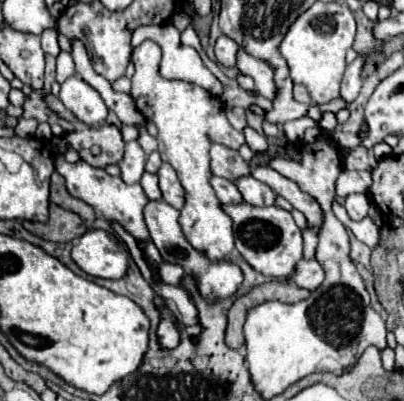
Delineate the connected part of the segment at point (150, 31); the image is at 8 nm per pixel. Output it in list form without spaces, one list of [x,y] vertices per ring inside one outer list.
[[[172,24],[160,26],[138,26],[132,32],[132,48],[140,46],[144,40],[154,40],[162,48],[160,74],[164,78],[178,78],[186,82],[194,82],[208,92],[220,96],[222,84],[212,76],[212,72],[204,66],[198,52],[190,46],[184,46],[180,40],[180,32]]]

